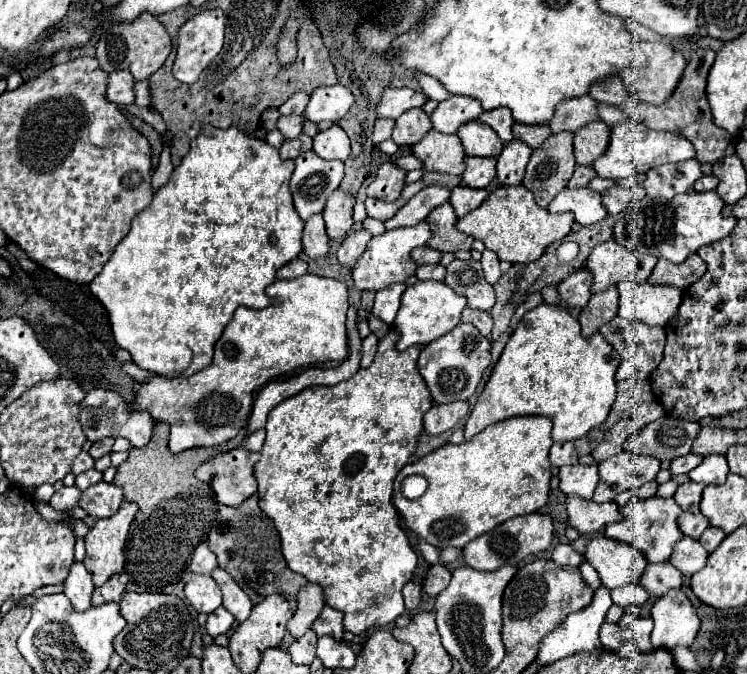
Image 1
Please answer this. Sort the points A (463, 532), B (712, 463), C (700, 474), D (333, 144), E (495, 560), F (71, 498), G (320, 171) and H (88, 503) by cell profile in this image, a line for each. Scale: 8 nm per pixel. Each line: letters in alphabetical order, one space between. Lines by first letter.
A
B C
D
E
F
G
H

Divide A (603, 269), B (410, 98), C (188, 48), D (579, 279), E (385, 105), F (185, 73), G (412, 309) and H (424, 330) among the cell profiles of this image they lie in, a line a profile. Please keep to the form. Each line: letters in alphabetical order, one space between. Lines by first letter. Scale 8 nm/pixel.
A
B E
C F
D
G H

